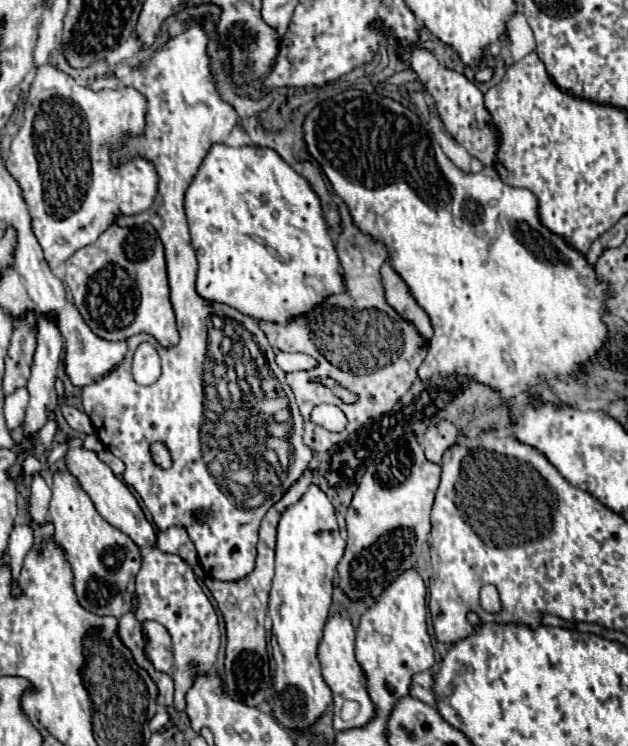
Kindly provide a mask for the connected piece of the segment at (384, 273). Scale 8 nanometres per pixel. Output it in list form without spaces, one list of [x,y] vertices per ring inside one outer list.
[[[385,262],[381,266],[381,282],[383,282],[383,290],[385,290],[385,300],[389,302],[389,306],[393,306],[397,310],[397,314],[401,314],[401,318],[405,318],[407,322],[413,322],[413,326],[417,326],[417,332],[421,334],[421,338],[429,340],[433,336],[429,316],[409,294],[405,282],[393,272],[389,262]]]

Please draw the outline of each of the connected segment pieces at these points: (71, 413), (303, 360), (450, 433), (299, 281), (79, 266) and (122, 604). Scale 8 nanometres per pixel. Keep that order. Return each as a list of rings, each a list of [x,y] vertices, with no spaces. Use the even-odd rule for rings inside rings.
[[[63,405],[61,406],[62,414],[67,423],[76,431],[90,435],[95,432],[91,419],[83,411],[74,407]],[[90,431],[91,432],[85,432]]]
[[[275,350],[275,360],[283,372],[295,372],[295,370],[307,370],[313,368],[315,360],[307,354],[285,354],[281,350]]]
[[[433,422],[423,436],[423,450],[431,462],[441,462],[443,452],[455,442],[457,426],[453,422]]]
[[[213,144],[209,154],[205,156],[203,164],[199,166],[199,172],[195,174],[193,182],[189,184],[185,192],[185,212],[187,212],[187,222],[191,230],[191,242],[197,250],[197,260],[199,260],[199,272],[197,272],[197,292],[209,302],[221,302],[227,306],[237,308],[239,312],[267,320],[267,322],[289,322],[291,318],[309,312],[313,306],[317,306],[321,300],[325,300],[329,294],[343,292],[343,278],[339,274],[339,258],[333,248],[333,240],[329,238],[327,224],[321,214],[321,204],[307,180],[297,174],[287,162],[281,160],[281,156],[271,150],[271,148],[259,148],[259,146],[241,146],[241,148],[231,148],[227,144]]]
[[[117,224],[109,226],[97,242],[79,248],[65,262],[65,286],[77,306],[79,314],[87,322],[87,326],[105,340],[127,340],[133,334],[147,332],[161,346],[171,348],[179,342],[179,332],[175,326],[175,314],[169,302],[169,286],[165,272],[165,256],[163,244],[151,224],[143,224],[137,228],[119,228]]]
[[[69,472],[53,476],[53,496],[49,504],[49,522],[55,526],[53,540],[65,552],[73,570],[75,594],[85,610],[97,616],[123,616],[129,612],[131,594],[135,592],[135,576],[141,568],[139,546],[121,530],[111,526],[93,506],[87,492]]]

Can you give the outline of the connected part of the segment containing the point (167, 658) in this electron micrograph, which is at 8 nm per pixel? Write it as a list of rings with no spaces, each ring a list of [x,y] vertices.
[[[153,620],[143,622],[143,634],[145,634],[145,656],[151,660],[155,670],[169,674],[173,666],[173,652],[171,652],[171,638],[163,626],[159,626]]]

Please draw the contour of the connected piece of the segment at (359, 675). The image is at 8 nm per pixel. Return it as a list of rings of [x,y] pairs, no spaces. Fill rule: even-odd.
[[[335,614],[335,616],[327,618],[327,622],[323,626],[323,636],[321,636],[321,642],[317,648],[317,658],[321,664],[323,678],[333,692],[333,706],[335,706],[333,726],[335,726],[335,730],[351,730],[351,728],[361,728],[361,726],[369,724],[377,716],[377,706],[373,706],[373,700],[369,698],[365,672],[361,670],[361,664],[355,658],[355,630],[347,616]],[[345,702],[357,702],[357,712],[351,720],[343,720],[343,716],[341,716]]]

